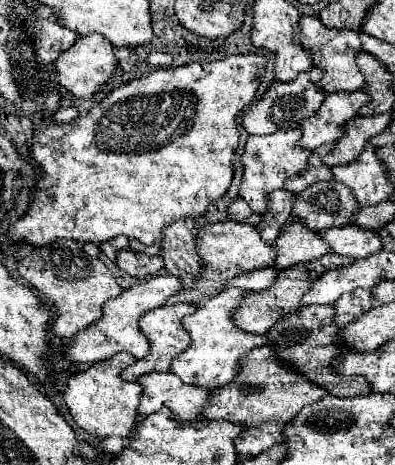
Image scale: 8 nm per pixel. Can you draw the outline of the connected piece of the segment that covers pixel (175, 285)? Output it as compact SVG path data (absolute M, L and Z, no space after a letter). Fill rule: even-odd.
M162 274L162 276L154 276L146 282L134 284L128 290L122 292L122 296L106 302L104 310L106 314L102 316L102 322L96 322L96 326L88 326L86 330L78 332L70 342L68 342L68 350L66 350L66 358L72 362L100 362L100 360L108 360L110 356L118 354L118 352L130 352L132 356L146 358L146 354L150 352L150 340L144 336L144 332L140 330L138 322L140 318L154 310L156 306L164 306L168 302L170 296L176 296L182 290L182 280L172 276L172 274Z

